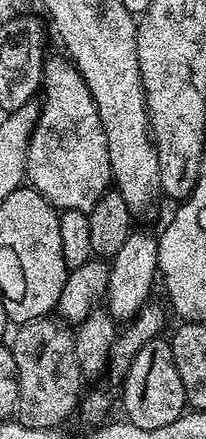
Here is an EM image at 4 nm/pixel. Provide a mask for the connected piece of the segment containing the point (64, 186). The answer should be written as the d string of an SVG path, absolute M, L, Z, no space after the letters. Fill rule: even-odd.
M49 57L45 61L42 85L44 102L40 106L40 115L36 121L34 132L30 136L28 149L27 181L31 189L37 190L47 202L51 202L57 211L82 210L90 211L94 204L108 189L112 181L112 165L110 152L106 148L106 132L102 132L102 120L98 116L98 108L86 80L77 72L67 57Z

